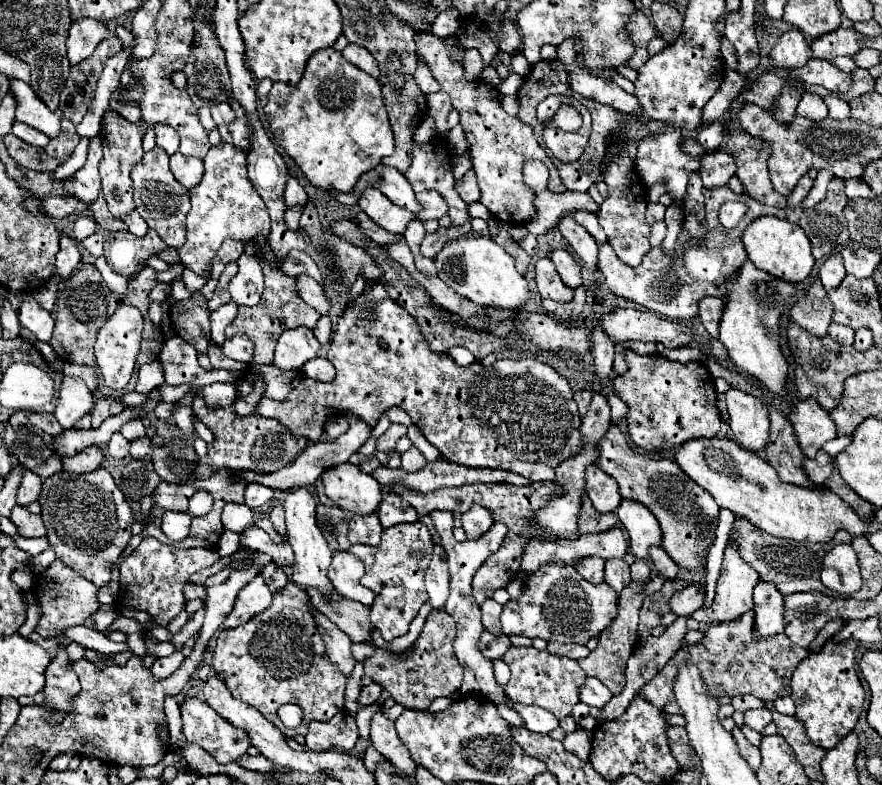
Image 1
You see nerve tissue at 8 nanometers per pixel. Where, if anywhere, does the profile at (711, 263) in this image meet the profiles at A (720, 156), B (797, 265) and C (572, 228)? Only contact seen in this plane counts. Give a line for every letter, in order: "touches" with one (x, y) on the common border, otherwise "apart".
A: touches (716, 186)
B: touches (749, 224)
C: touches (597, 258)

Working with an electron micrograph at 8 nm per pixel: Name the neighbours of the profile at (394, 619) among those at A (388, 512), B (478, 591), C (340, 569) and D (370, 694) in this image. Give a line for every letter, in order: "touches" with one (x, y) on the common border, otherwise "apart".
A: touches (400, 524)
B: apart
C: touches (363, 575)
D: apart

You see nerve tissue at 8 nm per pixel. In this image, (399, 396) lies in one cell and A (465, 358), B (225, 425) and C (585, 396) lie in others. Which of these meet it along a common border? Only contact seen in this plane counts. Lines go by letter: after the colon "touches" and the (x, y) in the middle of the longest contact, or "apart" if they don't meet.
A: touches (457, 363)
B: touches (283, 426)
C: touches (576, 406)

